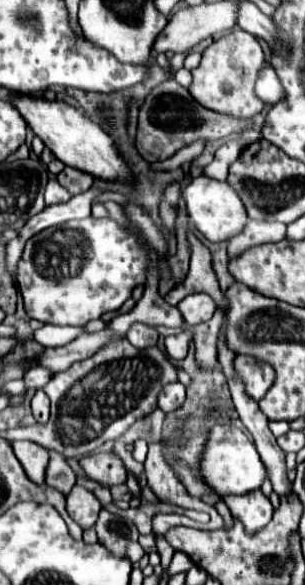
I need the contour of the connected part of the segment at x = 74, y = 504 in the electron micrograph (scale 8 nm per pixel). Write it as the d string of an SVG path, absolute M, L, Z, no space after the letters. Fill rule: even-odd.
M76 484L70 490L70 494L66 496L66 510L68 510L70 518L86 530L86 528L94 526L98 512L100 512L100 502L90 490Z

